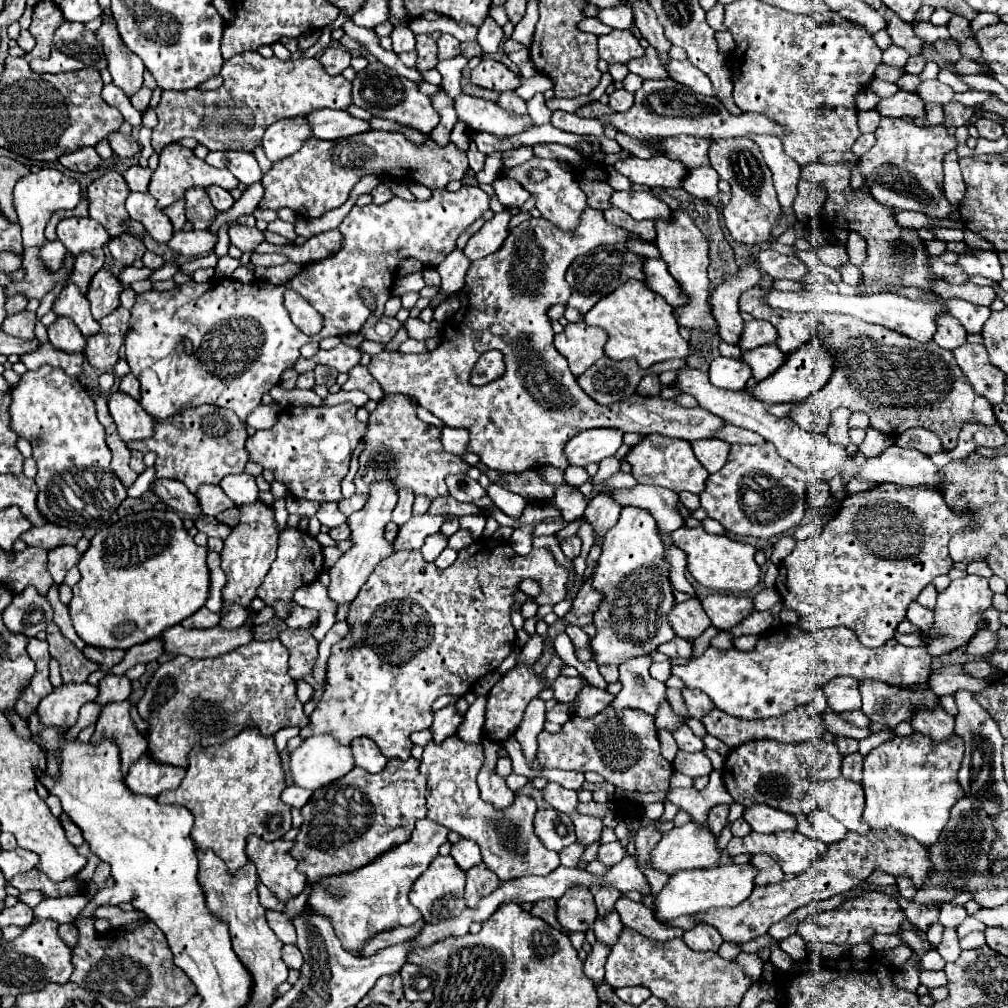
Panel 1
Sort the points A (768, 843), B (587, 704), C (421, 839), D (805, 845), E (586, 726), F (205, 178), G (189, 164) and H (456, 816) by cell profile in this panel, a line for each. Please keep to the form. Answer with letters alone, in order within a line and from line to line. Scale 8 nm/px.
A D
B
C
E
F G
H

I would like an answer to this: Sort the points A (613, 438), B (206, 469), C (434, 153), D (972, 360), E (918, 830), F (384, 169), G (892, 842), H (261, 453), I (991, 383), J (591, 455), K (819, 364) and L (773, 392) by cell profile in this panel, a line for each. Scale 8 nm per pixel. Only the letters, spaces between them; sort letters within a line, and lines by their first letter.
A J
B
C F
D I
E
G
H
K L

